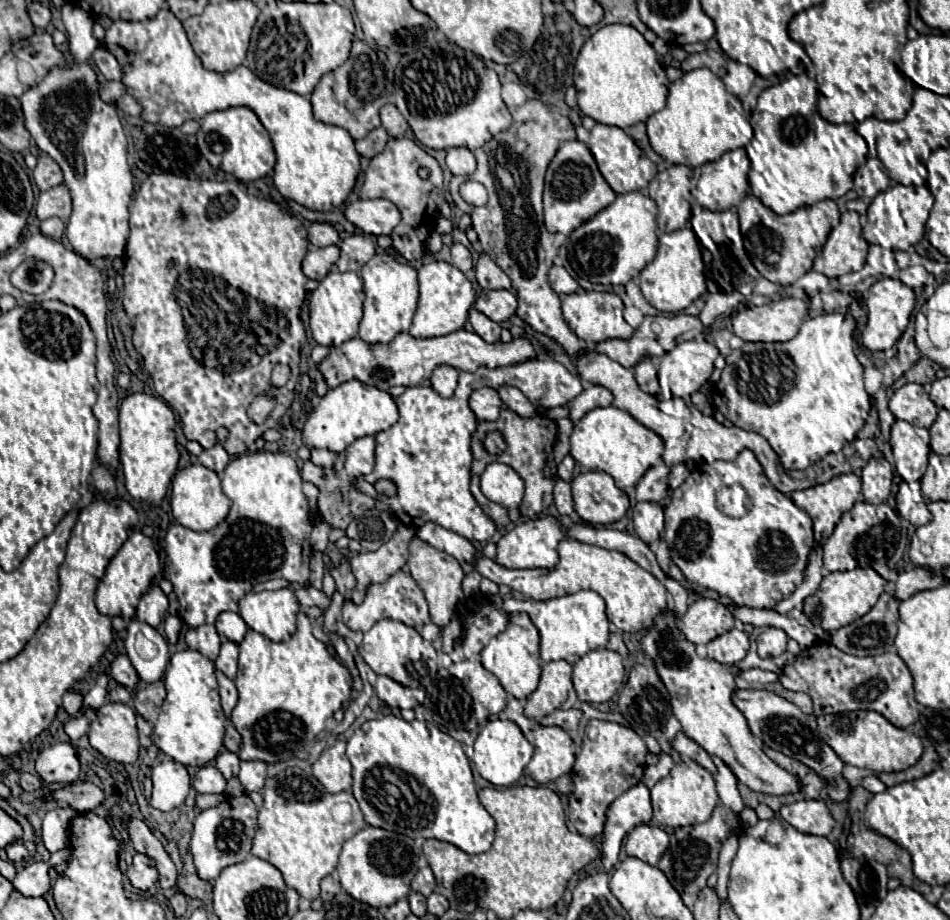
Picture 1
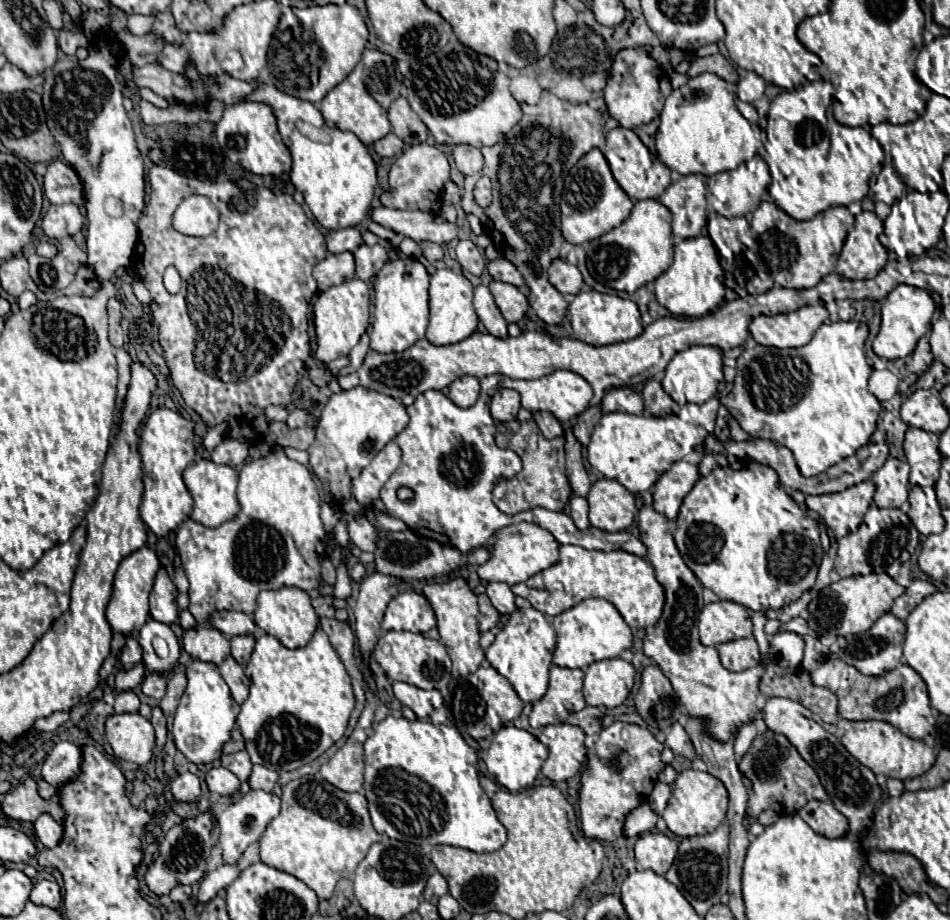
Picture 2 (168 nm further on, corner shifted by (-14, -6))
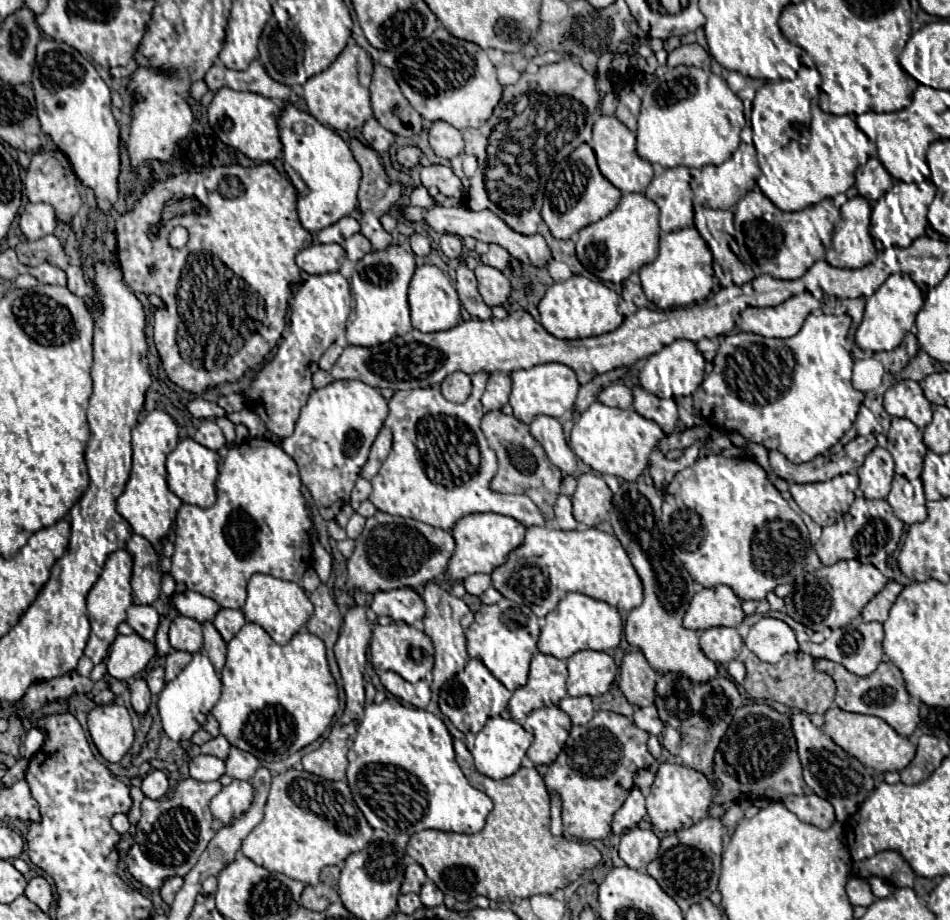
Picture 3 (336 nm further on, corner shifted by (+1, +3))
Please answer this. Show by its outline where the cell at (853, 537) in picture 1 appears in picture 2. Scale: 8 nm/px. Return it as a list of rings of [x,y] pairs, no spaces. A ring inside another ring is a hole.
[[[875,504],[869,506],[863,524],[857,532],[847,534],[845,538],[837,540],[837,558],[835,558],[835,570],[839,576],[857,576],[857,574],[869,574],[869,572],[885,572],[891,578],[899,578],[899,570],[903,562],[911,558],[919,544],[919,532],[909,520],[907,514],[901,510],[883,510]]]

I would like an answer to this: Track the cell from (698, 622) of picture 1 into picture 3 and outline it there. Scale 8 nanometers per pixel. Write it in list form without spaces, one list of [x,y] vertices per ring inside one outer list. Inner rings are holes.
[[[726,585],[702,589],[690,601],[684,615],[684,627],[692,631],[706,631],[710,627],[736,627],[744,621],[740,599]]]

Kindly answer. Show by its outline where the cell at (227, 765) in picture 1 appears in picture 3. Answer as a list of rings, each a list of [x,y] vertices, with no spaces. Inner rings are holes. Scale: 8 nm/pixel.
[[[220,735],[220,737],[204,743],[200,749],[202,749],[204,755],[214,755],[214,757],[226,761],[228,759],[228,753],[230,753],[230,743]]]

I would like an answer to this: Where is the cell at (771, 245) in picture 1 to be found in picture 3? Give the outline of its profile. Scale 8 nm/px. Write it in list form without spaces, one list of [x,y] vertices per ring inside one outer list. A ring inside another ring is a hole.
[[[750,191],[734,211],[734,223],[740,223],[742,227],[742,231],[736,229],[734,233],[734,239],[740,247],[740,259],[756,275],[766,273],[776,279],[798,279],[812,267],[812,263],[824,259],[831,245],[834,227],[840,218],[840,210],[835,207],[832,199],[824,199],[804,211],[786,213],[780,211],[760,191]]]

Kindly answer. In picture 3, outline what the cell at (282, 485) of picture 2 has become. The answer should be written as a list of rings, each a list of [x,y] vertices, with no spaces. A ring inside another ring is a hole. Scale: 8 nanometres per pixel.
[[[266,437],[264,439],[246,439],[246,441],[242,441],[240,445],[234,445],[228,451],[228,455],[224,459],[224,465],[220,469],[218,481],[216,481],[216,489],[218,489],[218,499],[210,509],[200,509],[196,505],[182,505],[178,509],[178,515],[176,515],[176,521],[174,521],[176,539],[174,539],[174,555],[172,555],[172,571],[170,571],[174,581],[178,585],[186,585],[188,591],[196,591],[196,593],[202,593],[202,595],[214,599],[216,603],[220,603],[226,609],[240,609],[244,605],[246,583],[256,573],[268,573],[268,575],[278,577],[278,579],[300,583],[304,571],[310,567],[310,537],[308,537],[308,533],[310,533],[310,527],[312,527],[312,519],[310,519],[310,507],[308,507],[308,503],[302,495],[302,481],[300,481],[298,467],[294,463],[294,459],[290,455],[286,455],[280,445],[274,445]]]

